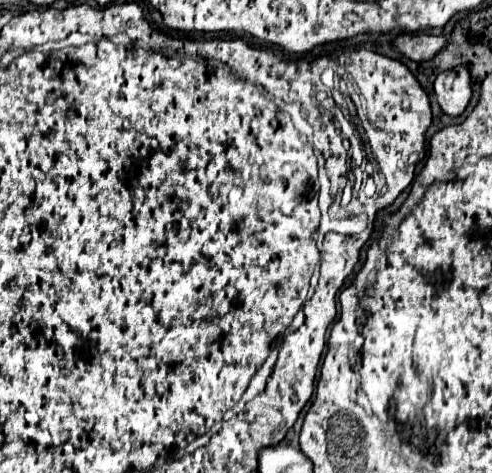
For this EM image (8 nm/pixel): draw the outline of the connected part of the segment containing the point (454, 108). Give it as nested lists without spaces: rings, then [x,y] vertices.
[[[461,64],[441,72],[433,84],[433,90],[441,110],[449,116],[459,116],[469,106],[473,94],[469,66]]]

